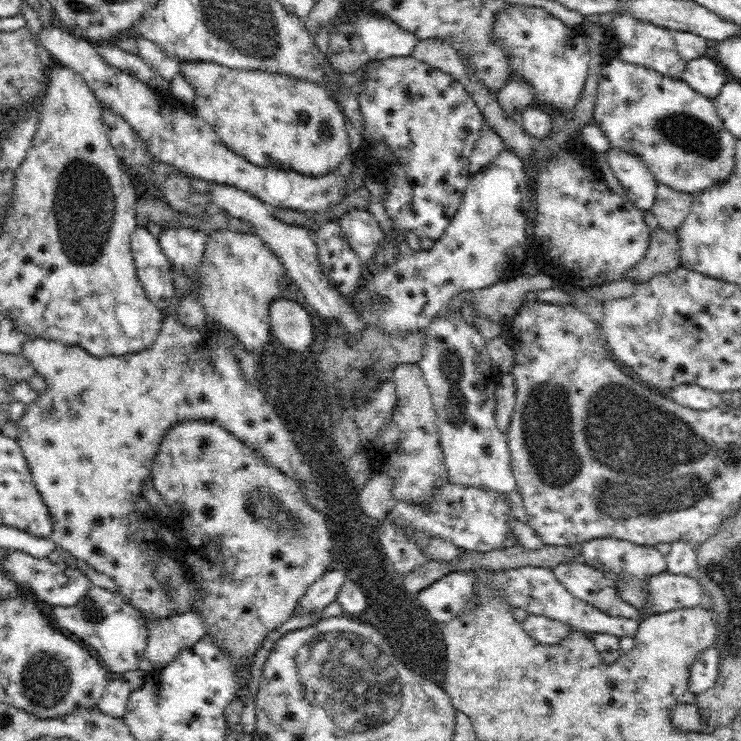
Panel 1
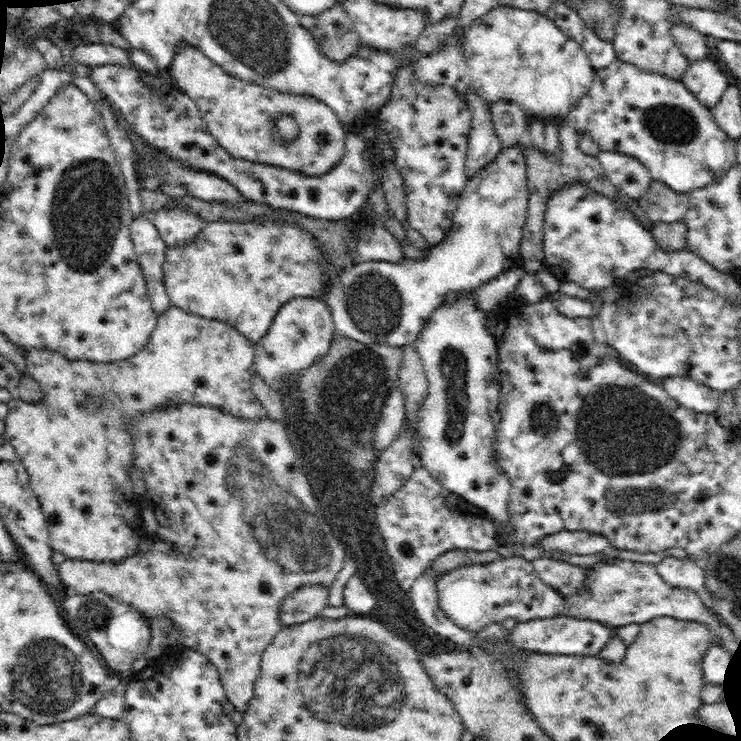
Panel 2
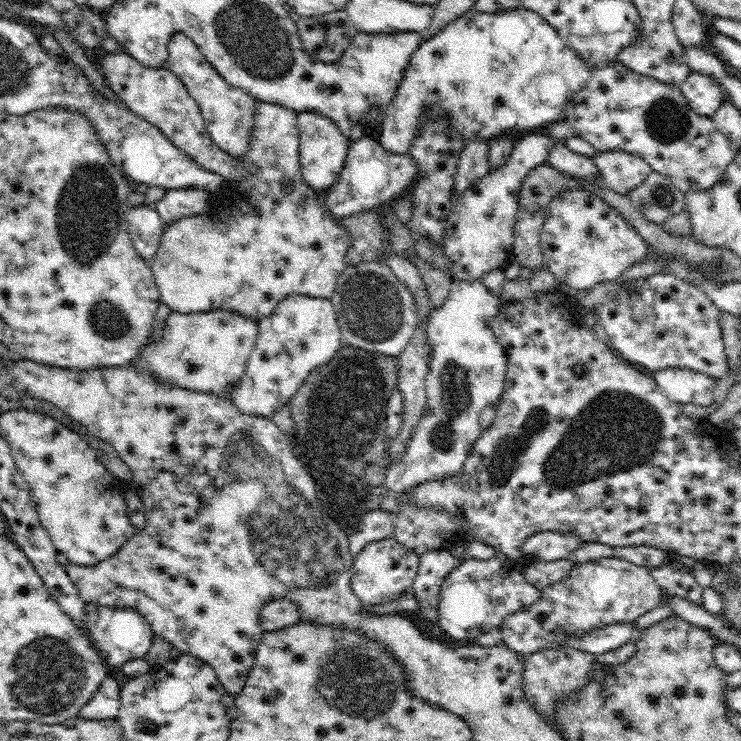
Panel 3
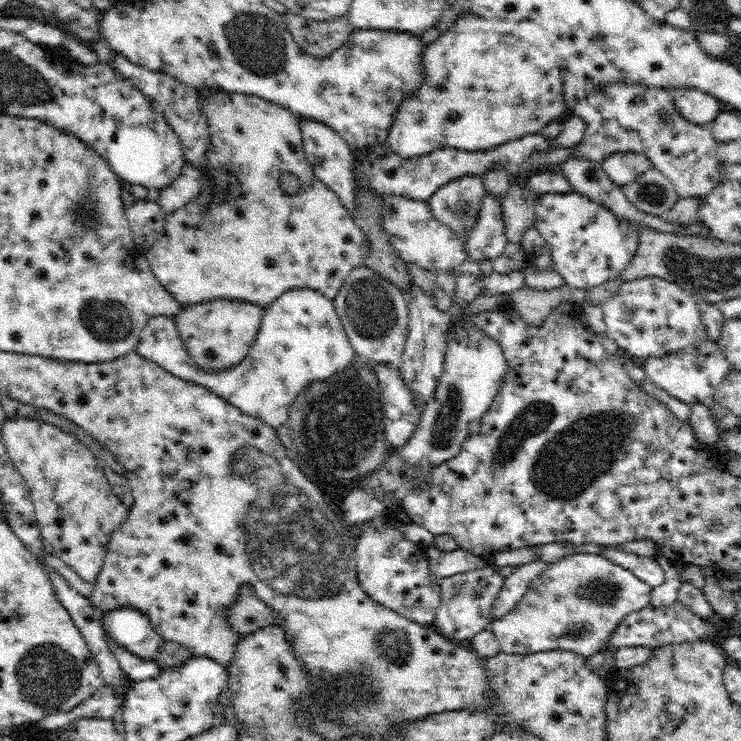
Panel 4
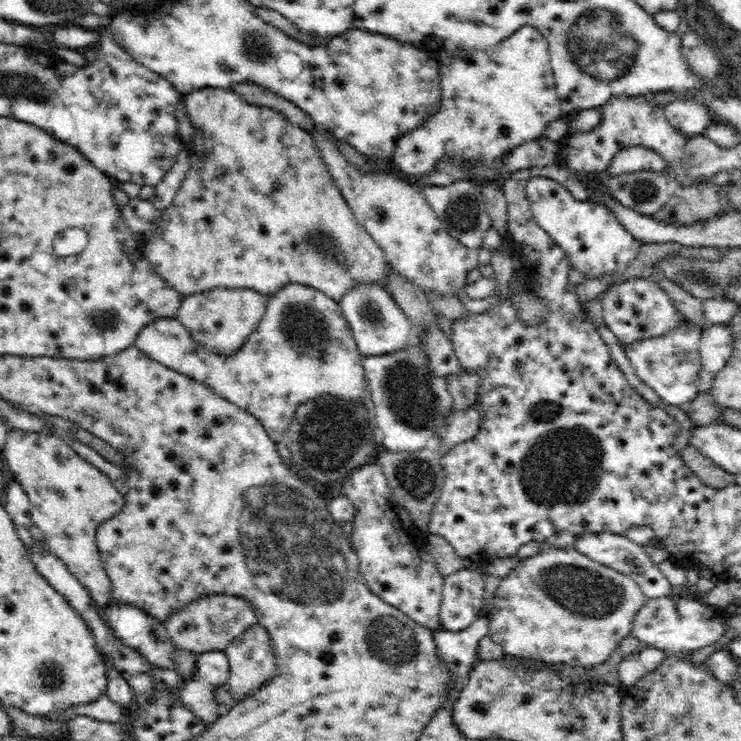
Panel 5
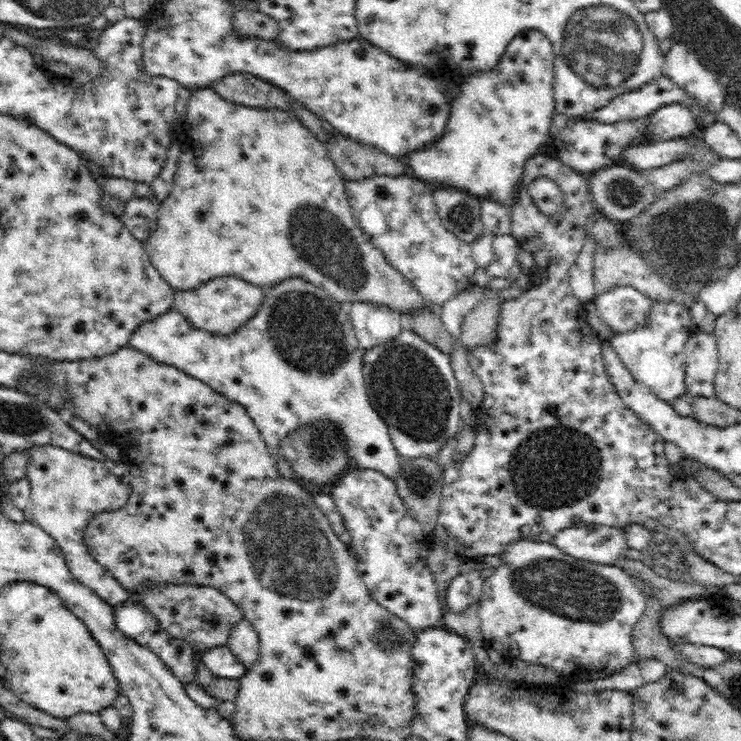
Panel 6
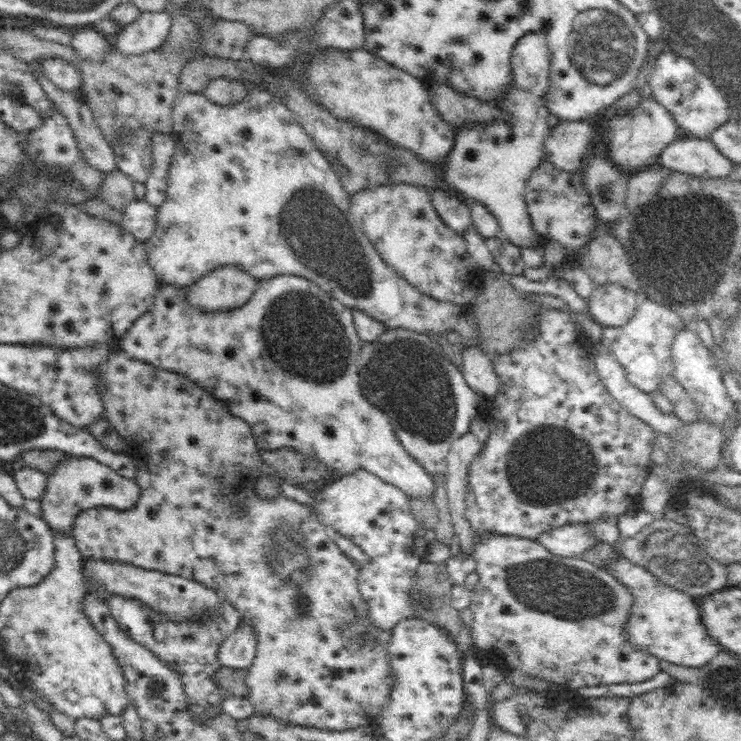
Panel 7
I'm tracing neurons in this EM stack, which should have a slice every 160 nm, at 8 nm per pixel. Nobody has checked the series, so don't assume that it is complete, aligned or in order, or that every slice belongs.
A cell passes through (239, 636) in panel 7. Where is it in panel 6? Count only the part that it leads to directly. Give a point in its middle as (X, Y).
(221, 661)

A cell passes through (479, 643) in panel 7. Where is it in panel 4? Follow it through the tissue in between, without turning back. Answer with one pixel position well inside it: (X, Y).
(578, 602)

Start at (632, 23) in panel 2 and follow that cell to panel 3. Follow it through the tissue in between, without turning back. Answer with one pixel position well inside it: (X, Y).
(657, 54)

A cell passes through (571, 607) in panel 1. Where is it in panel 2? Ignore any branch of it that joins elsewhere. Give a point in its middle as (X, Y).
(471, 597)

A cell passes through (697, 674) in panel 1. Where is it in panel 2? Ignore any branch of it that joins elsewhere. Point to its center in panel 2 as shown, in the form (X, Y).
(718, 668)

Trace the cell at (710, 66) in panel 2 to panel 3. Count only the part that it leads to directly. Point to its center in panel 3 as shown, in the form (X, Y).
(703, 94)

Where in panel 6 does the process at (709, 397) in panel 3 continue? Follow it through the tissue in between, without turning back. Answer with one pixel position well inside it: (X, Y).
(655, 354)

